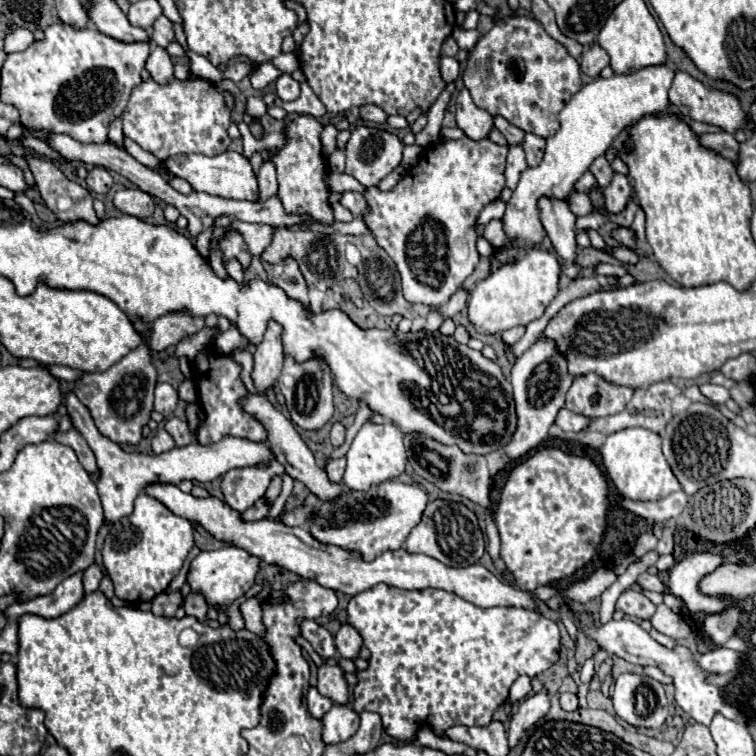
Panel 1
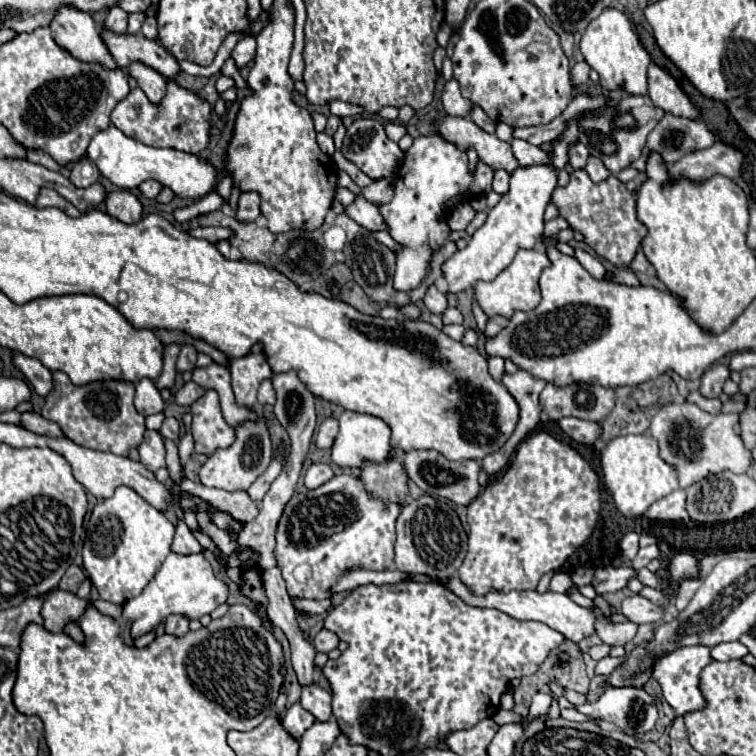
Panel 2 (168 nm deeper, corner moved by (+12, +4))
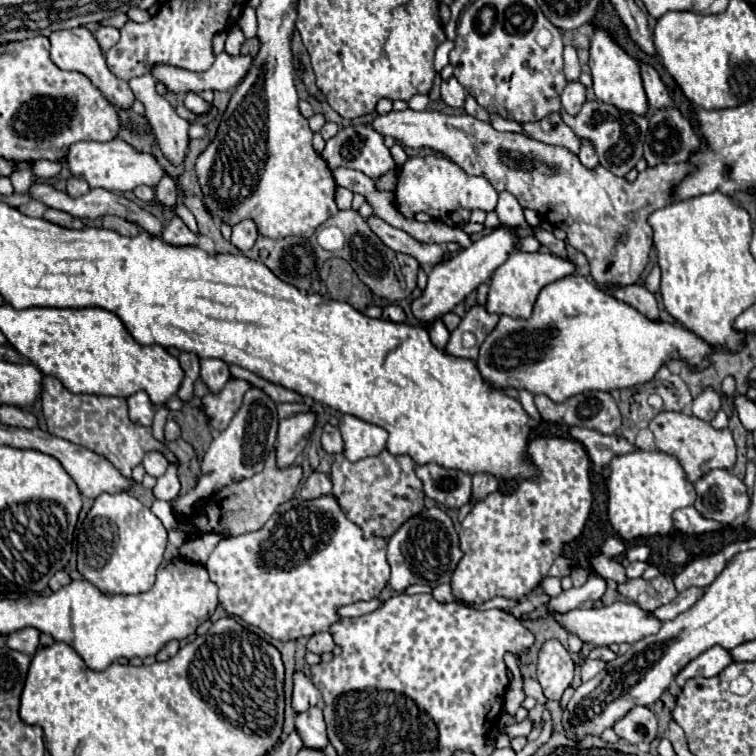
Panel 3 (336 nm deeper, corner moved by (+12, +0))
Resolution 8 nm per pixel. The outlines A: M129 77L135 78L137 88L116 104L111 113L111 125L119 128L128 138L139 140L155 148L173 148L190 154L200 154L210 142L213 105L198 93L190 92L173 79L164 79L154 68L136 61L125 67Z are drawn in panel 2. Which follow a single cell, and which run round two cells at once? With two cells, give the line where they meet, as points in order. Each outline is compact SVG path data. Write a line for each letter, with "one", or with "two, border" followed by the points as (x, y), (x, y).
A: two, border (167, 79), (165, 91), (156, 103), (151, 101), (137, 87)

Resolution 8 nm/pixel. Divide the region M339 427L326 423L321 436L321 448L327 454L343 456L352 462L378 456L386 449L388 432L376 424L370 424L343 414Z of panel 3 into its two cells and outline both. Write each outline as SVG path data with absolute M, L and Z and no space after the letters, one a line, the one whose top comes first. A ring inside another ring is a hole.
M343 414L339 420L339 429L344 439L344 453L352 462L362 458L378 456L386 449L388 432L376 424L370 424L352 416Z
M326 423L323 426L323 432L321 436L321 448L327 454L333 456L342 456L344 453L344 439L341 436L339 427L332 426L332 424Z

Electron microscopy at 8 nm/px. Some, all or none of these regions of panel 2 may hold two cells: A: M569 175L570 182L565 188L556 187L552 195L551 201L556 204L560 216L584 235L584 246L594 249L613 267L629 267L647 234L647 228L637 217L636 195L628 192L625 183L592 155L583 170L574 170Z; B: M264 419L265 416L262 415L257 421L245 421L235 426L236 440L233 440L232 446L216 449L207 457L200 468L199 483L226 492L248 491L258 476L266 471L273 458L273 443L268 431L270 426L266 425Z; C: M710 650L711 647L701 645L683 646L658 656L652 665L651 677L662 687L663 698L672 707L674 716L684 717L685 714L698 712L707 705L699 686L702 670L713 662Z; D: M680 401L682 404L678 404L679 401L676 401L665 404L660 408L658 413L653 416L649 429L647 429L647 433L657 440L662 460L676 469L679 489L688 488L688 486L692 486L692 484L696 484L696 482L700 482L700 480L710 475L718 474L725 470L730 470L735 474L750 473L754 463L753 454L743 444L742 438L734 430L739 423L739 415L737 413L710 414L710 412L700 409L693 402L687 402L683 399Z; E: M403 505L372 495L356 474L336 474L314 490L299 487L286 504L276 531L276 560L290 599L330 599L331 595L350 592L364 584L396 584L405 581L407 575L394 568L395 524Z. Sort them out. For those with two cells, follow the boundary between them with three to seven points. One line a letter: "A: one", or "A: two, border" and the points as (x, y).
A: two, border (584, 169), (587, 175), (596, 183), (613, 175)
B: one
C: one
D: one
E: two, border (393, 568), (382, 570), (356, 568), (349, 570), (328, 589), (331, 594)

